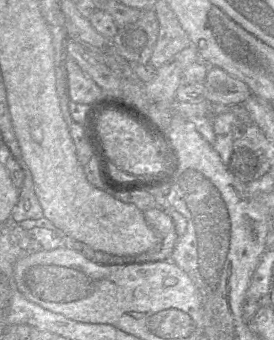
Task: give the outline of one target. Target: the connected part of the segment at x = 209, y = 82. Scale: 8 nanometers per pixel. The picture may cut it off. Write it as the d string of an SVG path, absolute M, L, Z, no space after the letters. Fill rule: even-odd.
M209 66L204 85L207 100L226 106L242 105L252 95L245 82L215 66Z

